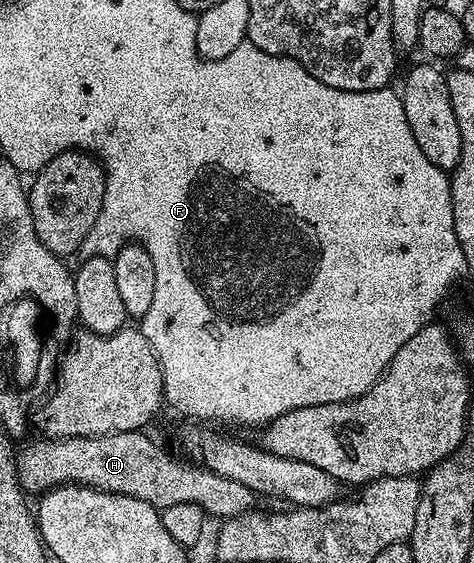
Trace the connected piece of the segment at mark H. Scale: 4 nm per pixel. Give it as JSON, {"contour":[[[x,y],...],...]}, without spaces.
{"contour":[[[143,430],[139,431],[115,431],[109,435],[91,435],[90,437],[70,437],[69,439],[50,439],[47,437],[41,438],[41,443],[32,443],[29,447],[19,448],[16,456],[16,471],[20,474],[20,486],[24,488],[25,492],[43,493],[52,490],[54,487],[63,487],[65,483],[77,483],[80,487],[93,487],[99,491],[109,491],[115,495],[125,495],[126,497],[134,497],[138,501],[146,501],[151,507],[163,509],[170,505],[198,505],[203,509],[205,516],[212,517],[217,515],[217,520],[223,521],[225,519],[233,519],[236,515],[245,515],[247,511],[253,510],[257,506],[258,495],[255,491],[251,491],[246,485],[240,484],[238,481],[230,481],[230,477],[218,477],[218,473],[207,471],[206,468],[199,465],[193,465],[191,462],[183,461],[179,463],[178,460],[172,459],[172,455],[164,447],[159,447],[150,436],[144,435]]]}

